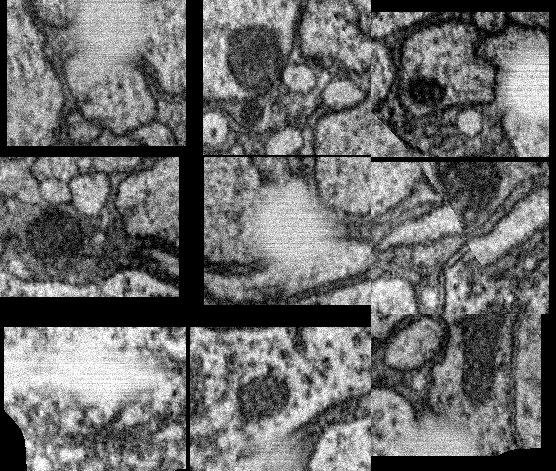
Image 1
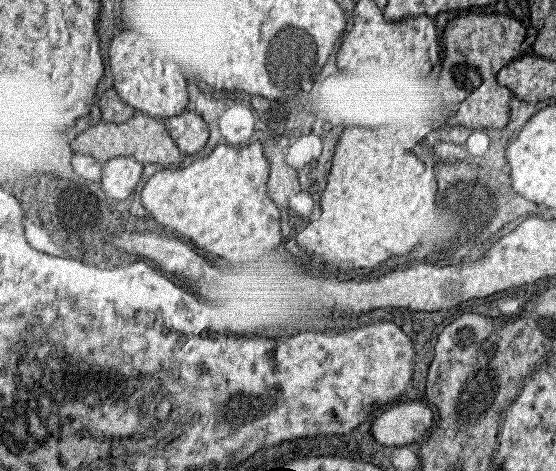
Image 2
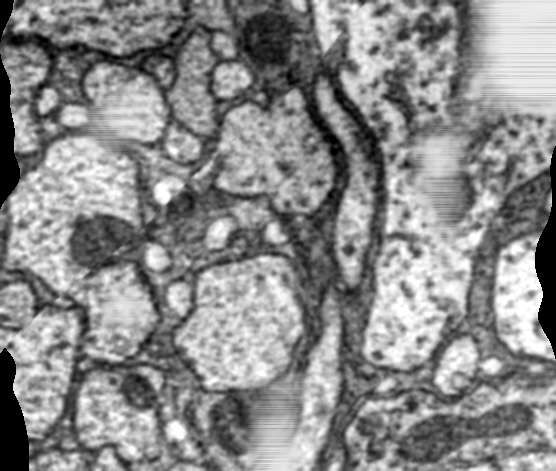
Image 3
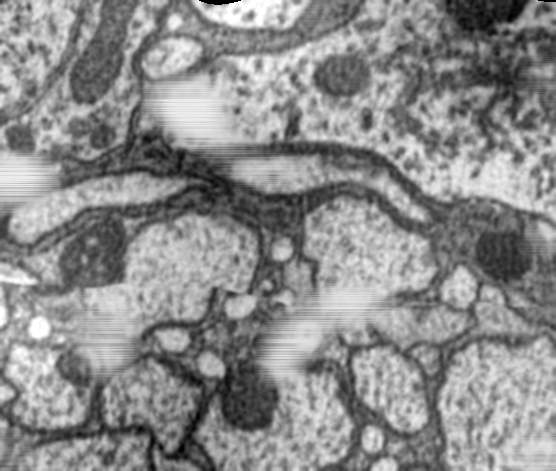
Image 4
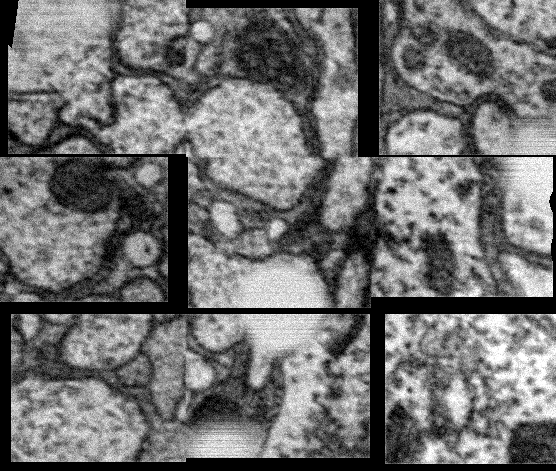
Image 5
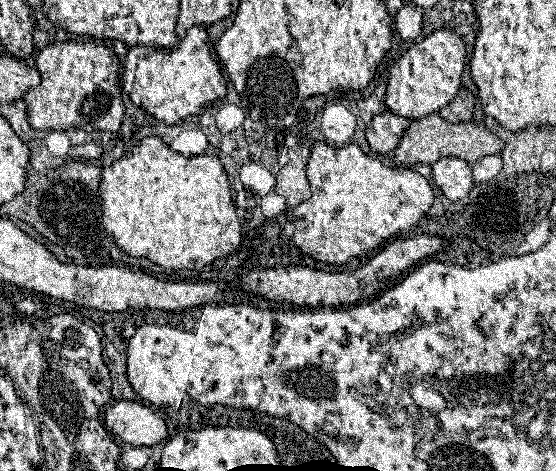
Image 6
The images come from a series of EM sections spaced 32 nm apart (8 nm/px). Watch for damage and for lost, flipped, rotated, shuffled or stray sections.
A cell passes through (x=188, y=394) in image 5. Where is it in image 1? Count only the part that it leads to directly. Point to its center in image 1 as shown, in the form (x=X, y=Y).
(x=55, y=192)

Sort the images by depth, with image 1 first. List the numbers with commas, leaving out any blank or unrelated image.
1, 4, 3, 6, 2, 5

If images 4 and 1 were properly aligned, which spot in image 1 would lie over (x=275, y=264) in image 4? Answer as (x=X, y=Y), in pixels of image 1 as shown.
(x=297, y=176)

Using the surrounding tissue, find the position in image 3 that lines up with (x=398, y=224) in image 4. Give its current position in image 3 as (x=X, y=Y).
(x=313, y=121)

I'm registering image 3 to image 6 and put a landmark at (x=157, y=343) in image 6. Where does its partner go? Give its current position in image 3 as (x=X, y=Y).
(x=378, y=341)

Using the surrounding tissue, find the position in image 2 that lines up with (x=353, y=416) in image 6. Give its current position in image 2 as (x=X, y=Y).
(x=195, y=444)

